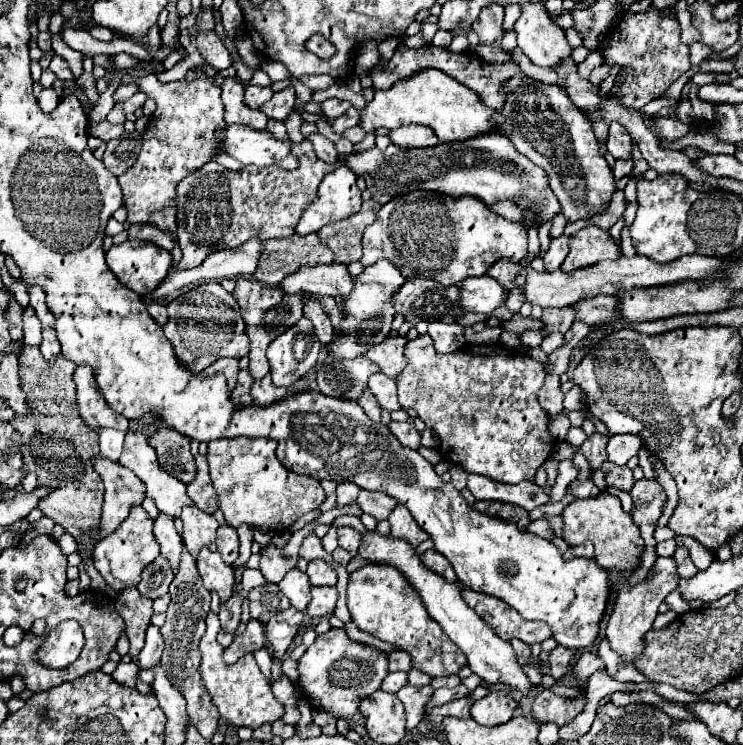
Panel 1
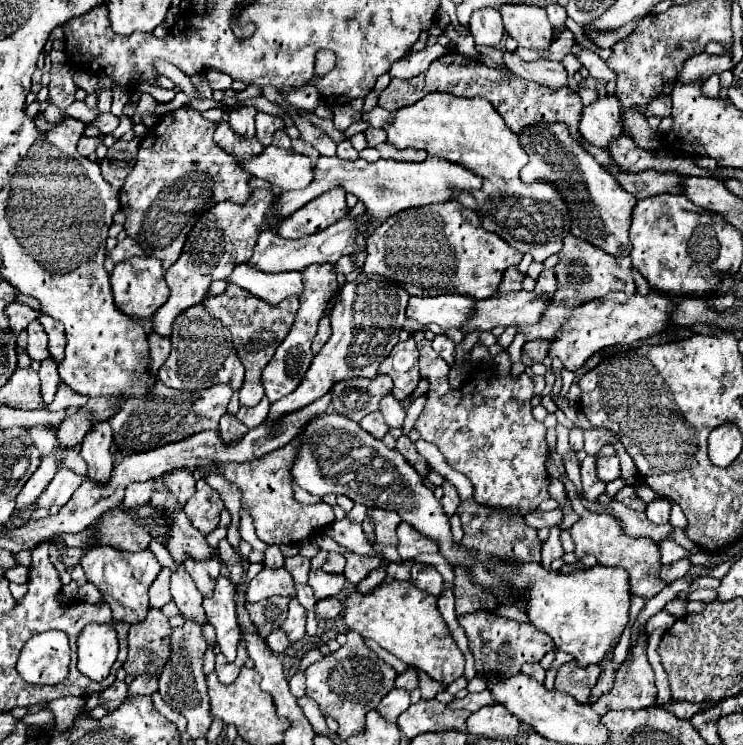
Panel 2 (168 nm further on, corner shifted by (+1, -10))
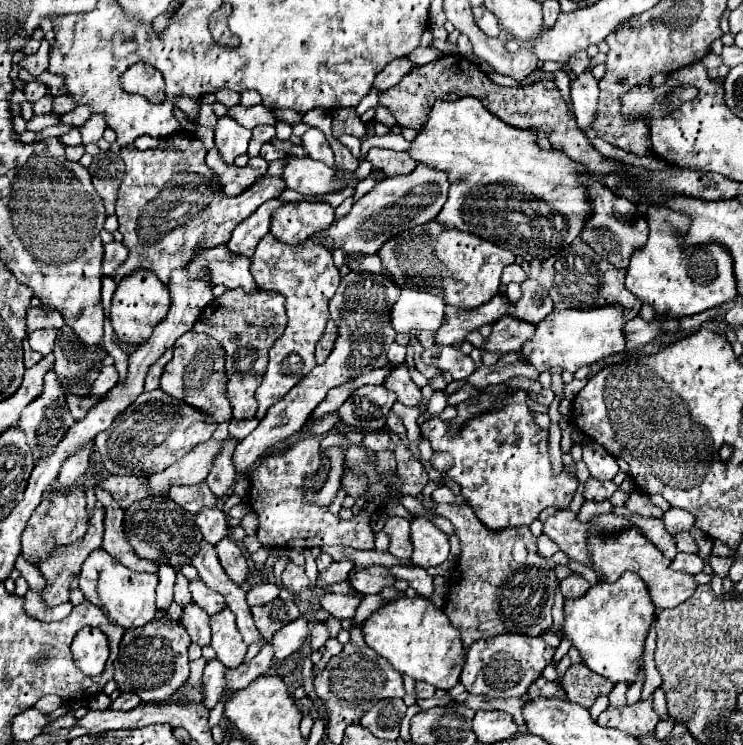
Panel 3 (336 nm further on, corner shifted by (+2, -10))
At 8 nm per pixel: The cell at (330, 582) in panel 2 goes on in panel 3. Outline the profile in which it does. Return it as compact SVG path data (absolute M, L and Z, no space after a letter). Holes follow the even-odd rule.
M340 560L340 562L332 562L324 572L320 572L322 580L326 584L336 584L336 582L344 582L352 570L354 562L352 560Z

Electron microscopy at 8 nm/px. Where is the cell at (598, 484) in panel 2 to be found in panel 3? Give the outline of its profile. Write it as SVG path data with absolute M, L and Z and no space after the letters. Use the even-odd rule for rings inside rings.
M588 478L588 482L584 484L584 498L600 502L600 500L608 500L616 490L618 490L618 486L612 480L600 482L596 478Z

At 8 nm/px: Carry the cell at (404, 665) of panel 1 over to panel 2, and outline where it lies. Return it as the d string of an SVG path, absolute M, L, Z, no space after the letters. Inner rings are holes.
M413 668L405 670L403 674L397 676L395 686L397 686L397 688L405 688L405 690L415 690L415 688L417 688L417 672L415 672Z

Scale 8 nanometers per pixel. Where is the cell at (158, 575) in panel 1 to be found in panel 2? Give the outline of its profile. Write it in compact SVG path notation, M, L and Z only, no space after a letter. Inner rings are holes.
M163 568L163 570L159 572L159 576L155 578L153 586L149 588L149 604L151 604L151 608L161 608L161 606L165 606L167 602L171 602L169 576L171 576L171 570L169 570L169 568Z

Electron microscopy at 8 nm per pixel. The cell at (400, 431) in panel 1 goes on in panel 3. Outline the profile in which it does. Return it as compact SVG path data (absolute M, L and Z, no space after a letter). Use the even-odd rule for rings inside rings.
M398 442L396 446L396 462L398 462L398 476L400 476L400 490L404 494L416 496L422 492L422 488L428 484L428 472L424 466L410 454L410 450Z

